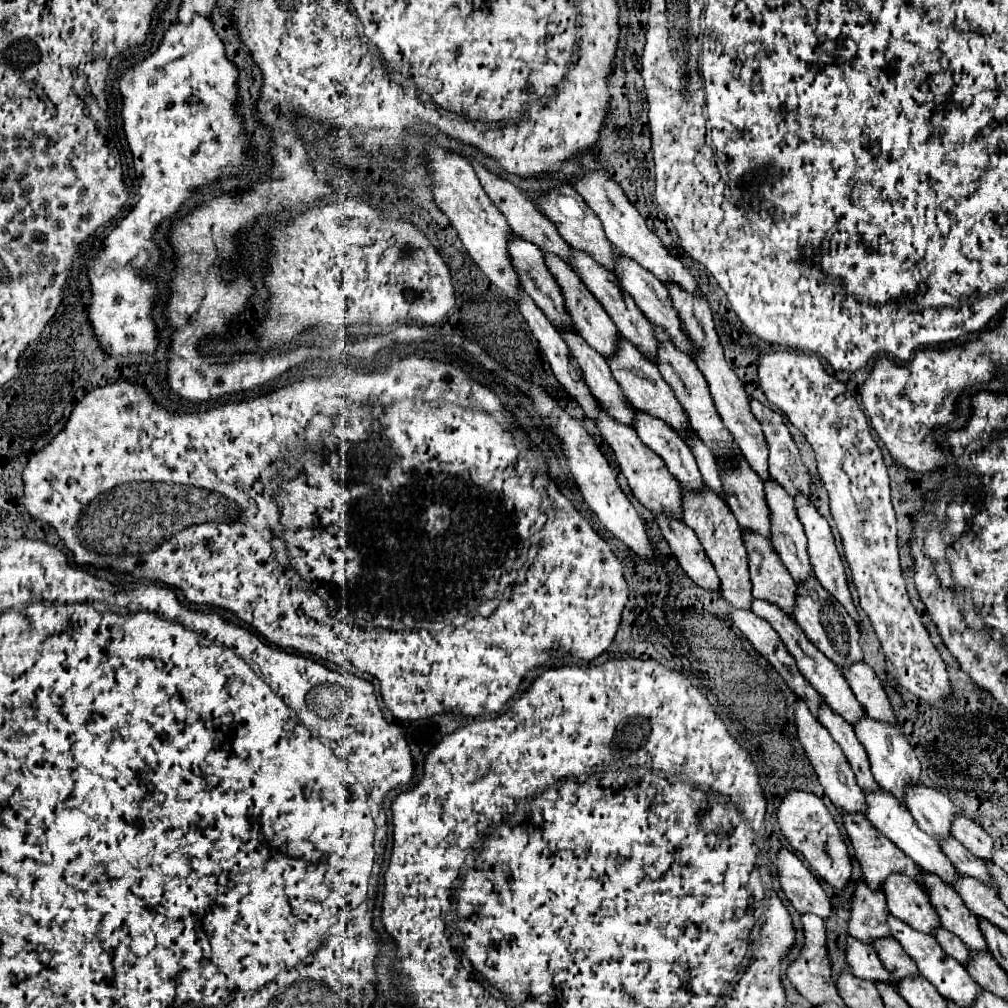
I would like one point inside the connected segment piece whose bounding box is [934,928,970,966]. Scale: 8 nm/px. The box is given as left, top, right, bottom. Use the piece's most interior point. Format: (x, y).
(953, 946)

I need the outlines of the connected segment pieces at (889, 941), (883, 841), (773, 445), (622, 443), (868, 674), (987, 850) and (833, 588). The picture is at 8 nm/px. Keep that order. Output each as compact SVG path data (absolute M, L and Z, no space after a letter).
M886 938L886 940L878 940L874 942L874 948L878 952L878 956L882 958L882 964L886 966L886 970L890 970L894 974L894 978L908 978L908 976L920 976L916 962L904 952L904 948L900 946L898 940L894 938Z
M842 812L842 820L844 820L844 828L848 832L848 838L852 842L852 848L856 852L856 858L862 866L864 880L872 890L880 890L890 874L906 874L908 878L914 878L914 882L918 882L922 886L918 866L914 866L914 862L910 862L910 858L906 858L906 854L902 854L902 850L898 850L878 828L874 828L874 824L868 822L868 818L864 814L844 814Z
M752 400L752 406L754 410L754 416L758 418L764 434L766 434L766 442L768 442L768 450L770 450L770 476L794 498L798 494L804 494L808 500L812 500L812 492L810 492L810 472L806 470L806 466L802 464L800 460L800 454L798 454L798 448L782 420L782 416L774 410L770 410L768 406L760 404L758 400Z
M600 408L600 418L596 424L598 424L604 440L608 442L608 446L614 450L616 460L620 464L620 470L626 476L634 498L646 510L650 510L654 516L664 514L664 516L682 520L682 498L684 498L684 494L682 494L682 488L678 486L678 480L666 470L666 464L662 462L662 458L658 458L648 446L644 446L642 440L638 438L638 434L630 426L622 426L622 424L614 422L608 416L608 412L602 408Z
M858 662L858 666L854 666L854 670L850 670L850 674L844 674L844 676L852 692L856 694L858 702L862 704L862 708L872 720L898 726L898 720L882 688L882 682L878 680L876 672L870 666L866 666L866 662Z
M956 814L954 822L952 822L952 836L960 844L964 844L976 858L980 858L984 862L992 862L994 840L990 838L990 834L982 826L978 826L968 816Z
M804 496L796 498L796 510L798 510L798 518L800 518L800 522L804 524L804 530L806 530L808 554L810 554L810 562L814 566L814 574L816 574L818 582L822 584L822 588L828 594L832 594L846 608L846 612L852 616L852 620L860 626L860 616L856 612L856 606L852 604L852 596L850 596L850 590L848 590L848 580L846 580L846 574L844 574L844 566L842 566L842 560L840 560L840 554L838 554L838 548L836 548L836 542L834 542L834 536L832 536L832 530L830 530L828 522L816 512L816 508Z

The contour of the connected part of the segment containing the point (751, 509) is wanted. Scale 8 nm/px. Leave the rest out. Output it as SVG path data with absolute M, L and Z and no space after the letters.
M738 462L738 466L742 466L742 472L738 474L726 476L720 472L728 506L742 528L770 540L770 508L766 506L764 484L758 474L750 470L748 462Z

